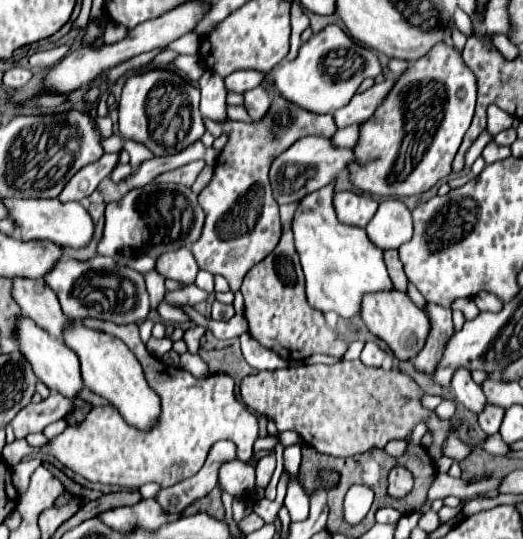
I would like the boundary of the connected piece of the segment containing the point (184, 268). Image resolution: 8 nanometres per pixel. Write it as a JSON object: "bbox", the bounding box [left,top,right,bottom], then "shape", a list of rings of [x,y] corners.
{"bbox":[156,246,198,286],"shape":[[[182,246],[182,250],[172,250],[172,252],[162,254],[162,258],[158,258],[156,272],[166,276],[166,278],[180,280],[188,286],[188,284],[194,282],[198,266],[196,266],[196,260],[194,260],[192,252]]]}

